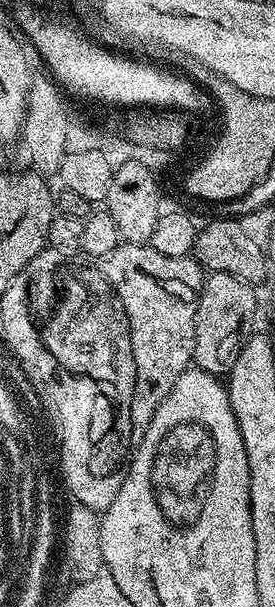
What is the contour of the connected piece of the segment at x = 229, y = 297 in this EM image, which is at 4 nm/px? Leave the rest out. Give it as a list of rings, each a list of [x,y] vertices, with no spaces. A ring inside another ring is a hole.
[[[209,273],[202,285],[202,293],[198,295],[198,309],[194,325],[196,326],[196,346],[193,363],[208,374],[219,378],[229,377],[236,358],[240,358],[240,350],[244,342],[255,335],[254,319],[258,316],[258,300],[254,297],[255,289],[232,274]]]

